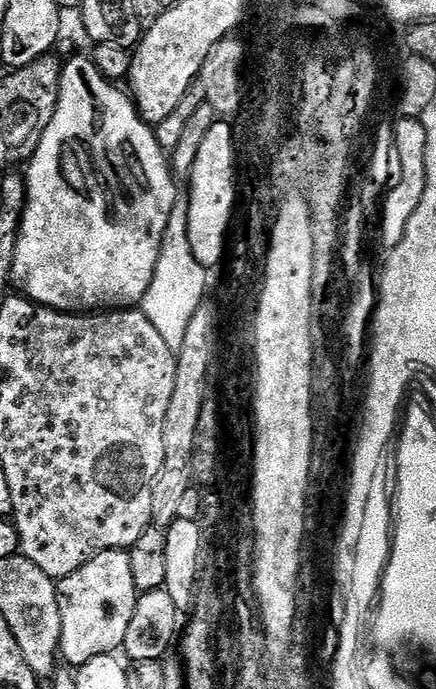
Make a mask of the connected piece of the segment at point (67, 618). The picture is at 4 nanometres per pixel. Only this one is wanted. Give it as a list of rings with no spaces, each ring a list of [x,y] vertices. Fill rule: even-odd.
[[[127,551],[98,554],[74,570],[74,574],[59,581],[56,594],[60,597],[62,618],[60,656],[68,659],[69,665],[84,665],[98,655],[115,653],[123,645],[138,599]]]

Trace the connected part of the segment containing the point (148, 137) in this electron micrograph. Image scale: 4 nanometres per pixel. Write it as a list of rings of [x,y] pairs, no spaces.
[[[87,55],[76,56],[69,64],[65,63],[60,70],[60,93],[56,113],[54,118],[50,118],[50,126],[46,126],[35,154],[26,165],[27,200],[17,234],[17,248],[13,254],[11,283],[15,287],[17,284],[20,287],[17,289],[28,299],[36,301],[37,304],[44,304],[47,308],[56,308],[59,312],[87,314],[97,310],[135,309],[143,301],[146,290],[154,278],[158,254],[162,250],[162,238],[166,234],[170,214],[176,205],[178,184],[174,179],[169,157],[164,149],[158,146],[155,131],[144,123],[129,93],[119,92],[116,88],[119,87],[104,77],[96,68],[94,60]]]

